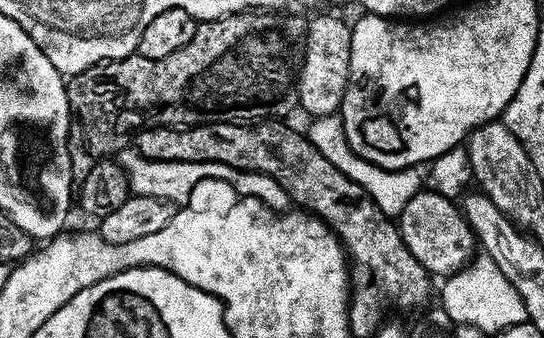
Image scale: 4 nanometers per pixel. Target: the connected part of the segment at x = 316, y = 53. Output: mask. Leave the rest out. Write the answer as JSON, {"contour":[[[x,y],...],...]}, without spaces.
{"contour":[[[315,17],[305,25],[305,44],[301,64],[297,69],[297,84],[299,86],[300,110],[308,113],[308,118],[338,114],[343,104],[345,87],[349,79],[349,51],[351,50],[351,25],[339,17]]]}

